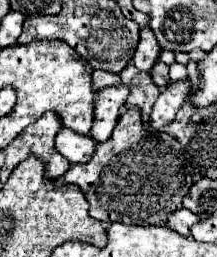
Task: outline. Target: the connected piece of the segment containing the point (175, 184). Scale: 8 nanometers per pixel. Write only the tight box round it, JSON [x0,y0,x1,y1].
[56,108,192,226]

